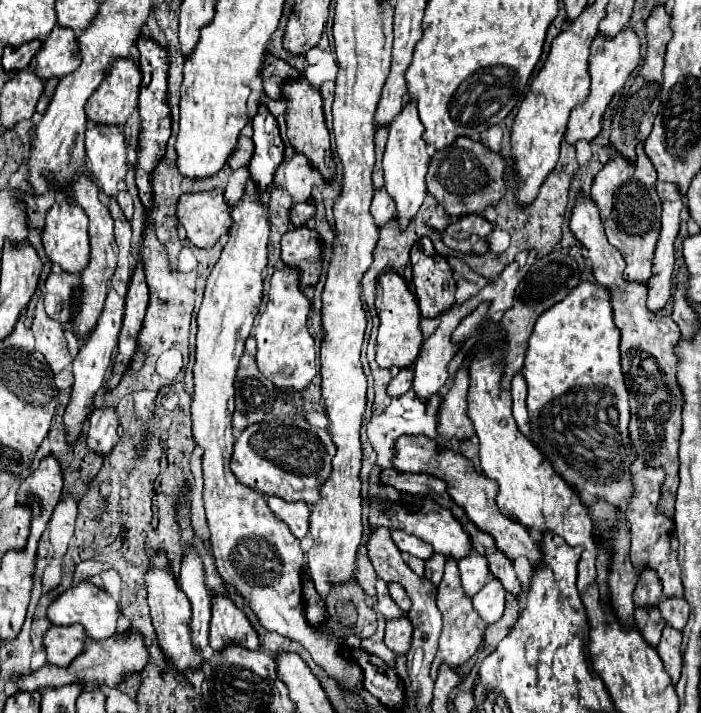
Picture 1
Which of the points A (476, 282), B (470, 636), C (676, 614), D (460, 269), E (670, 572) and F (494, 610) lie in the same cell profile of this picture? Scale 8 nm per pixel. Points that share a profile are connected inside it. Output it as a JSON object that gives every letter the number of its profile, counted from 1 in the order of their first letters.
{"A":1,"B":2,"C":3,"D":1,"E":4,"F":5}

